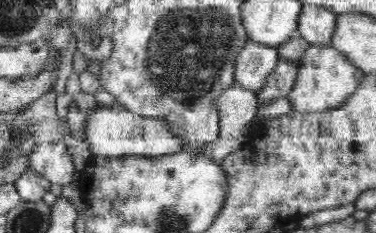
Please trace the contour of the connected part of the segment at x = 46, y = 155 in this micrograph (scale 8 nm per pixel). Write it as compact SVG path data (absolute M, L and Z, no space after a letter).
M62 140L38 144L30 155L30 170L42 173L50 182L60 185L72 182L77 172L70 148Z

